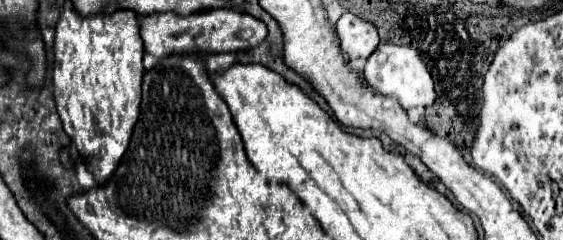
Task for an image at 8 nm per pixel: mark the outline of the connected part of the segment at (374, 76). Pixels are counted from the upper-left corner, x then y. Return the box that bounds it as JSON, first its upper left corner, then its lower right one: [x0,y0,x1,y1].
[364,43,436,109]

